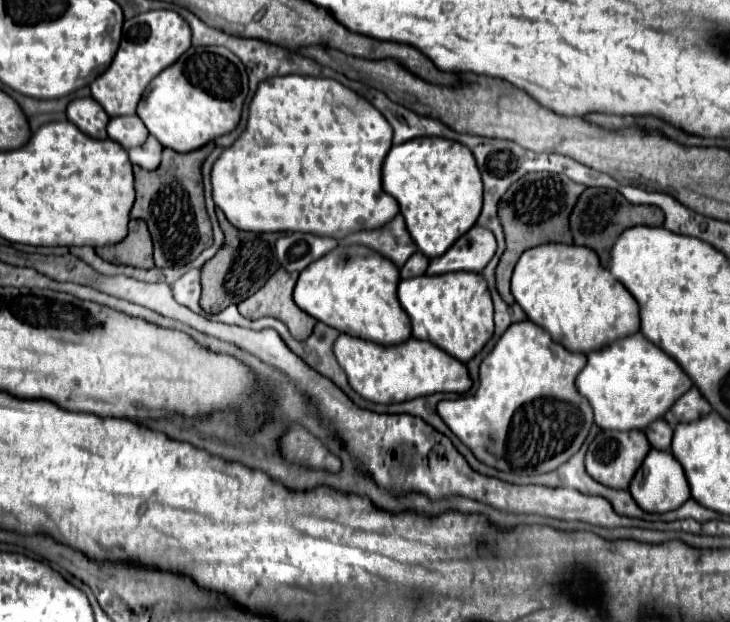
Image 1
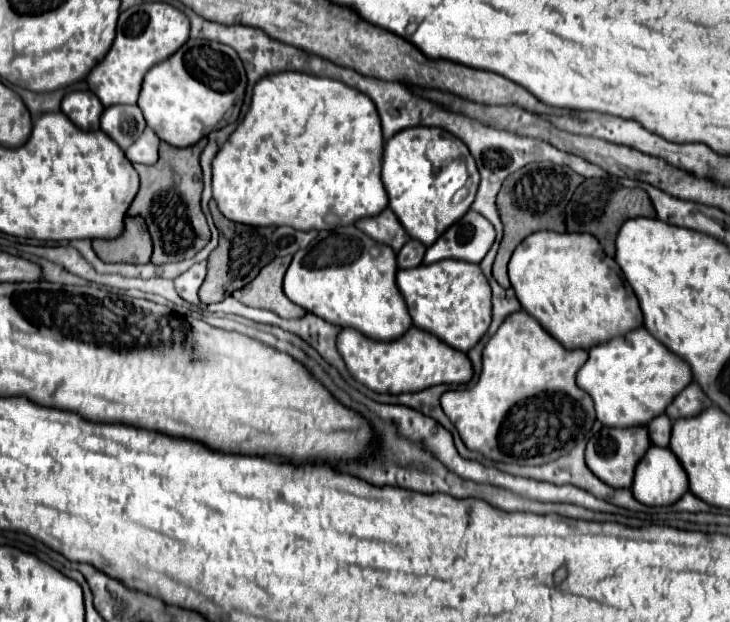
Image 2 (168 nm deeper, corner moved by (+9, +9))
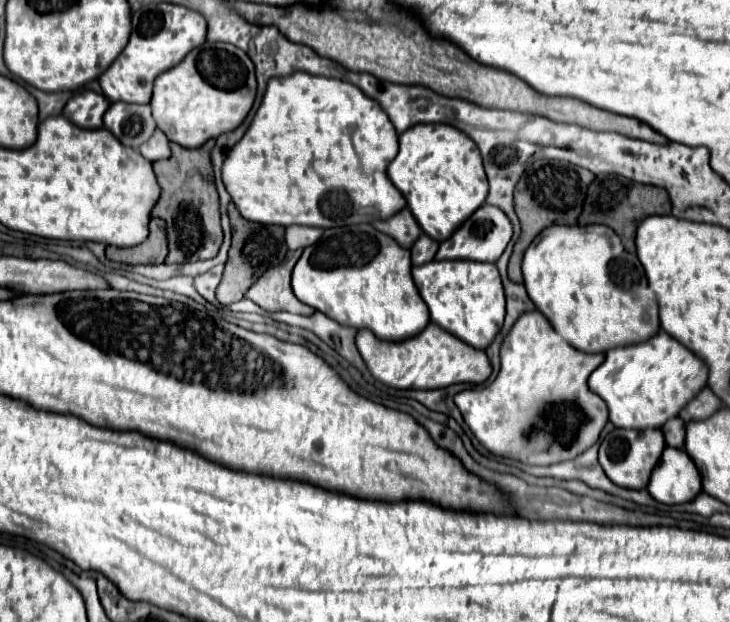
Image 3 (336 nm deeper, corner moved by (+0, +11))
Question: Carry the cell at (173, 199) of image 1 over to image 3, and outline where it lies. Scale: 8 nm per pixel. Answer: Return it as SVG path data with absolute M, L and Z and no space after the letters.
M208 140L204 146L194 150L182 148L174 142L170 146L172 156L168 160L158 160L152 164L156 180L162 188L162 196L154 204L152 216L166 220L166 238L168 238L166 264L182 264L214 258L222 244L218 192L214 186L214 172L210 164L210 150L214 148L214 140Z

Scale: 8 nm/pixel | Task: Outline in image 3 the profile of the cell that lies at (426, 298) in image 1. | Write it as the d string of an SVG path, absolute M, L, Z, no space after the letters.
M432 260L412 268L414 282L430 310L430 320L462 342L484 350L504 324L504 288L494 264L470 260Z

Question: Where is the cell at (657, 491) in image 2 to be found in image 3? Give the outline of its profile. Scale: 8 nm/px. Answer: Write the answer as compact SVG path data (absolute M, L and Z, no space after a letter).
M666 448L662 452L660 464L656 464L656 468L652 470L652 476L650 476L650 482L648 482L648 492L654 500L658 500L662 504L684 504L684 502L690 502L692 498L696 498L702 492L700 472L694 466L692 458L686 454L686 450Z

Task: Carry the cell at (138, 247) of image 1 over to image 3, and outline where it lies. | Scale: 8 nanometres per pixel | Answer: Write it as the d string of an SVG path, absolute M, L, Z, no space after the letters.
M150 220L150 236L142 244L130 248L106 246L106 258L122 264L162 264L166 258L166 232L164 220Z

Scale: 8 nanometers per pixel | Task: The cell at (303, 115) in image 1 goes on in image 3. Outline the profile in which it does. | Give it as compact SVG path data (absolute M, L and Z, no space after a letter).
M294 72L268 82L262 104L242 136L226 154L222 166L224 186L246 220L280 226L348 226L384 220L406 206L404 196L388 180L388 164L398 154L398 134L386 112L350 82Z

